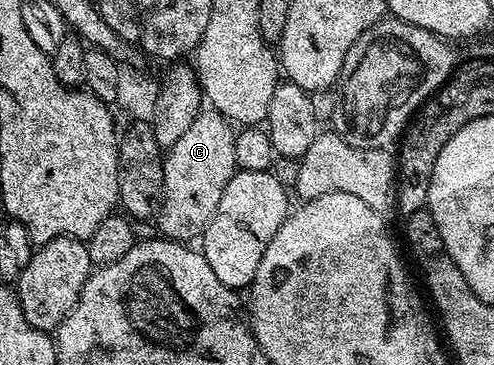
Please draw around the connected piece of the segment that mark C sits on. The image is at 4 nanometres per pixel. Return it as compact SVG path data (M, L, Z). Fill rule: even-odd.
M214 109L200 110L199 116L185 129L185 134L173 146L166 148L163 157L163 198L157 212L158 234L186 244L195 241L209 225L225 185L237 170L233 157L236 128L230 119ZM195 239L195 240L191 240Z

